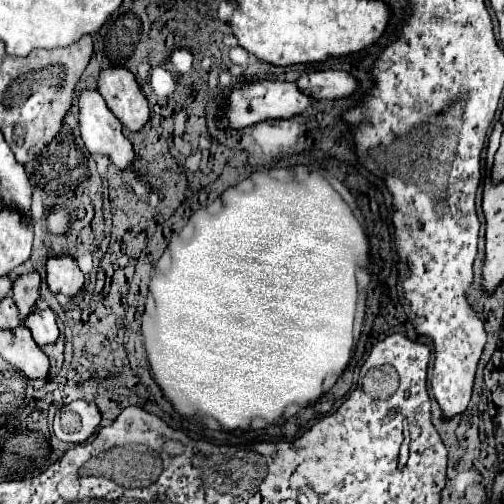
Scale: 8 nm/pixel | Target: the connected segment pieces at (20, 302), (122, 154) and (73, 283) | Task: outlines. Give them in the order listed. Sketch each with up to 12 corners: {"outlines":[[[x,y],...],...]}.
{"outlines":[[[34,271],[14,281],[12,289],[24,321],[40,297],[40,275]],[[82,91],[80,131],[92,155],[130,169],[134,147],[98,91]],[[50,257],[48,287],[72,299],[84,275],[72,257]]]}

